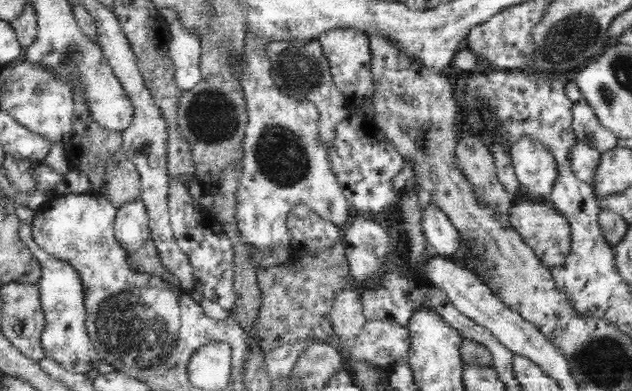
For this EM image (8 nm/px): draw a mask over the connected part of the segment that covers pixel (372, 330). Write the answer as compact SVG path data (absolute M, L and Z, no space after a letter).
M379 319L367 320L364 329L352 341L341 341L335 334L324 339L341 351L347 351L356 360L369 361L379 369L384 365L409 363L410 332L407 327Z

